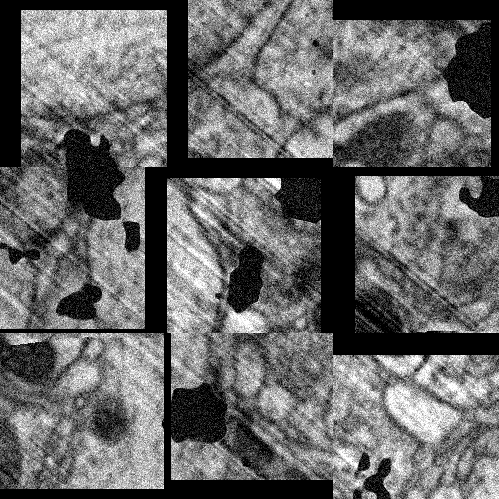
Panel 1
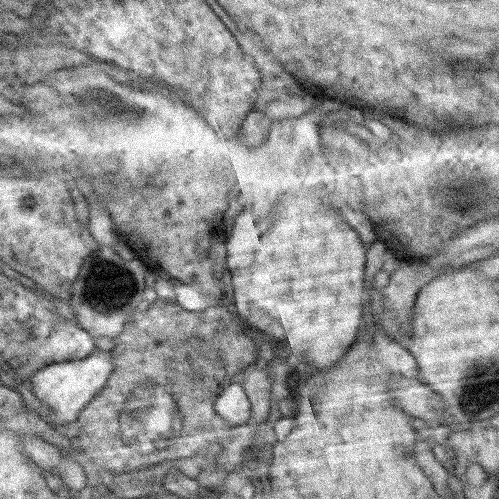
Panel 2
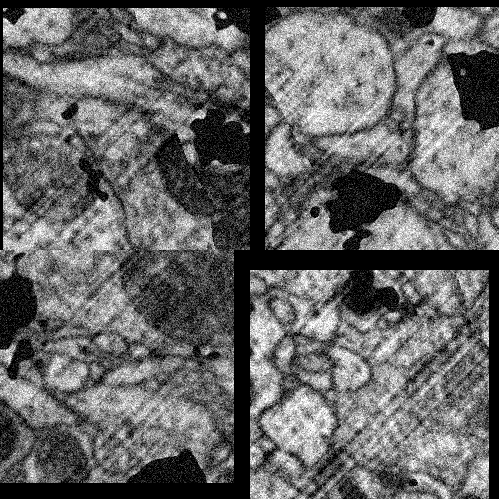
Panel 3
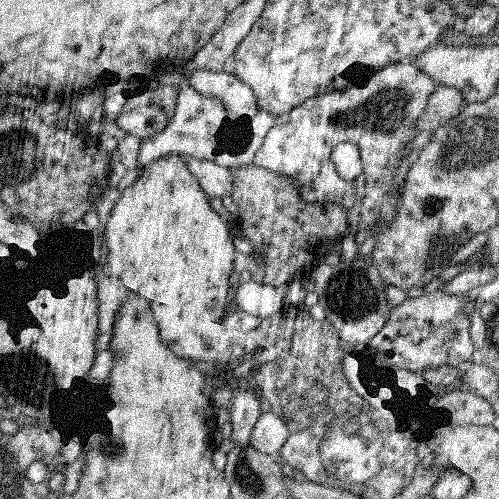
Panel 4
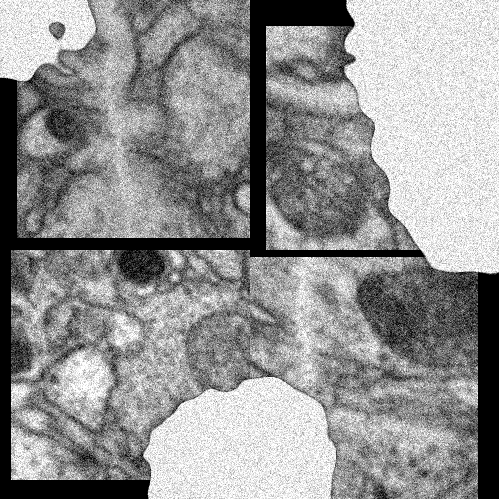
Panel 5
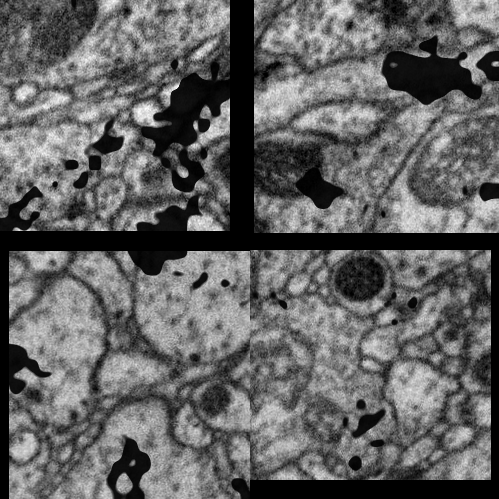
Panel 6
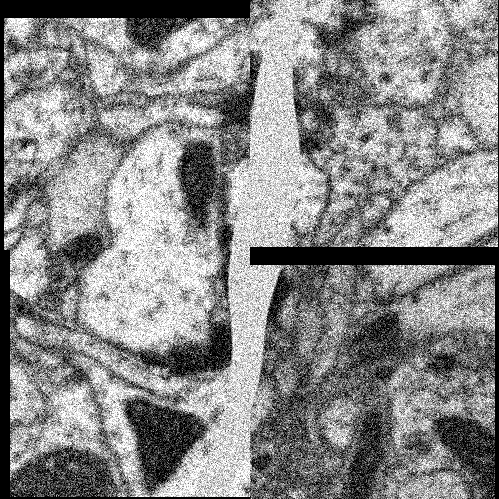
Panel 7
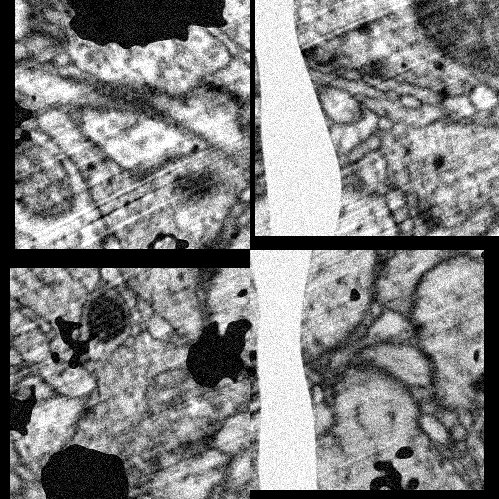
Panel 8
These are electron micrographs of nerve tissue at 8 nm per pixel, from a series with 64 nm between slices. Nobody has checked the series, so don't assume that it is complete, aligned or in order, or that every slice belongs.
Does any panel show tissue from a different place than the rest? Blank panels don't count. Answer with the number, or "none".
7

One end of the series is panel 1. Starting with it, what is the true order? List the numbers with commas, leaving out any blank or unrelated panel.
1, 4, 2, 8, 6, 5, 3

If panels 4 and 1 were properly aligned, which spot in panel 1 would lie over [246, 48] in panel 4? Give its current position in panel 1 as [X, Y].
[268, 52]

